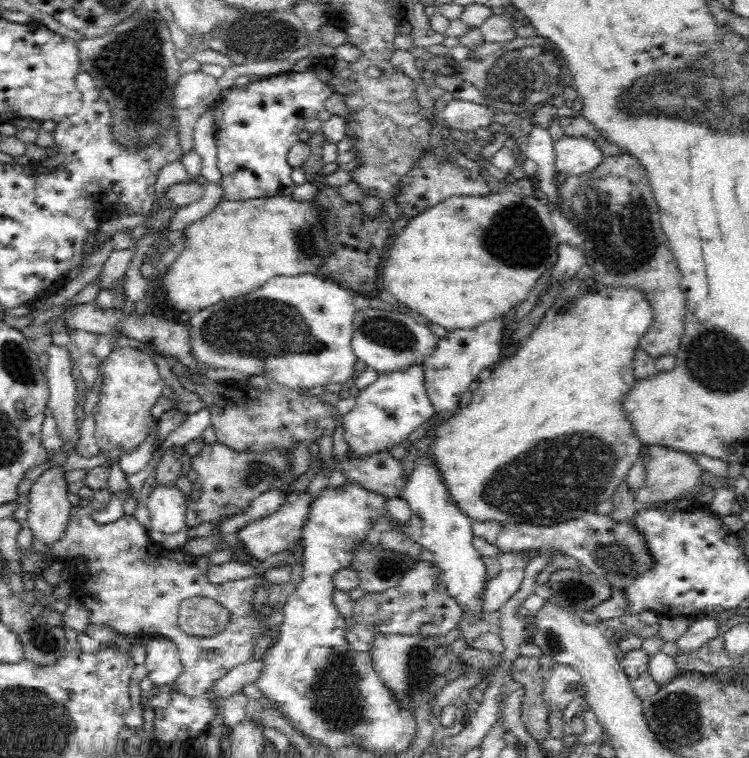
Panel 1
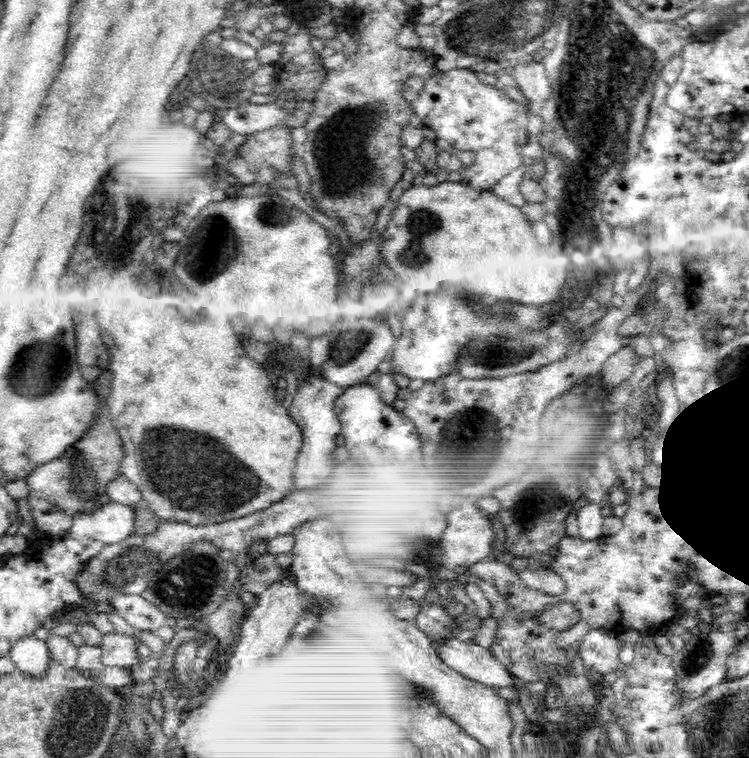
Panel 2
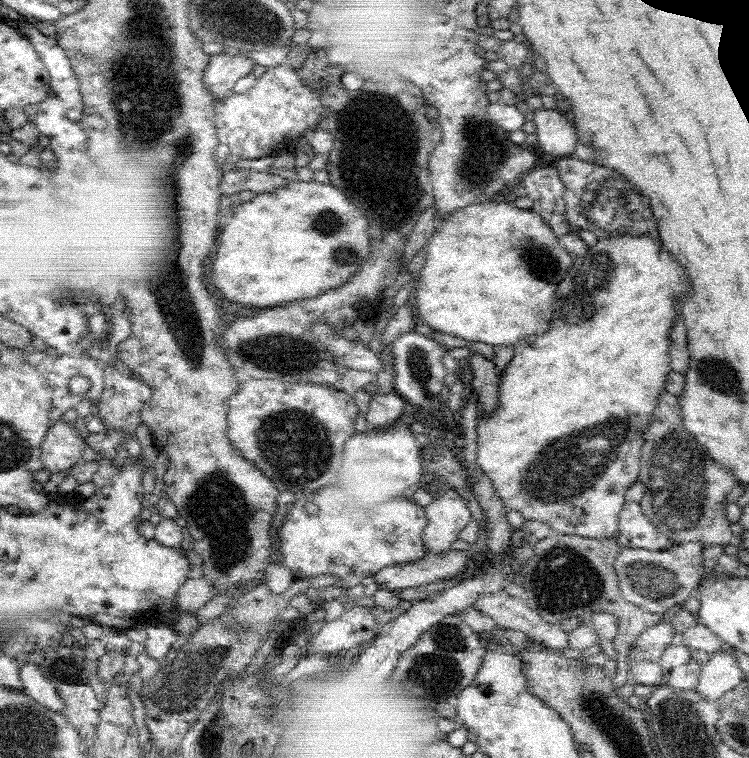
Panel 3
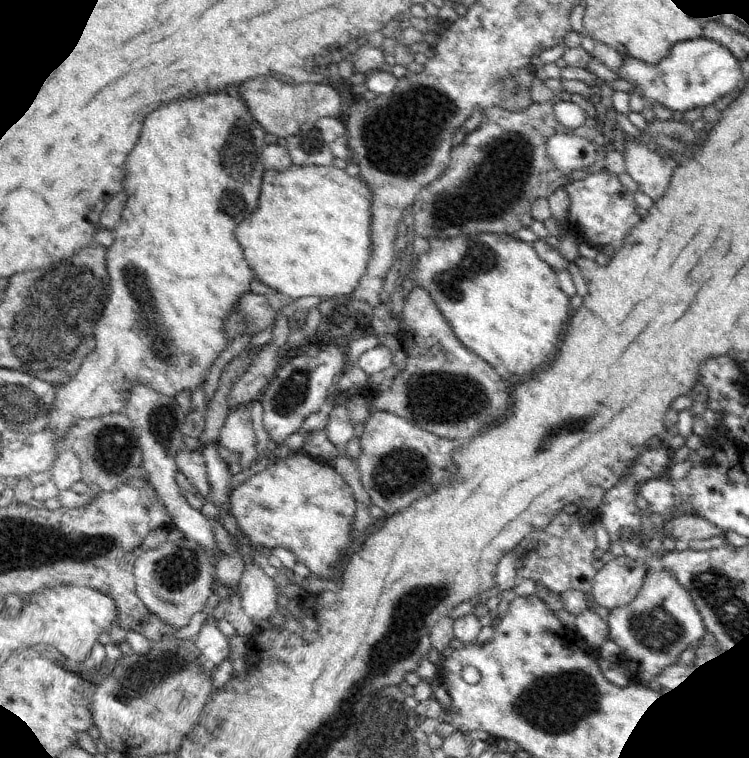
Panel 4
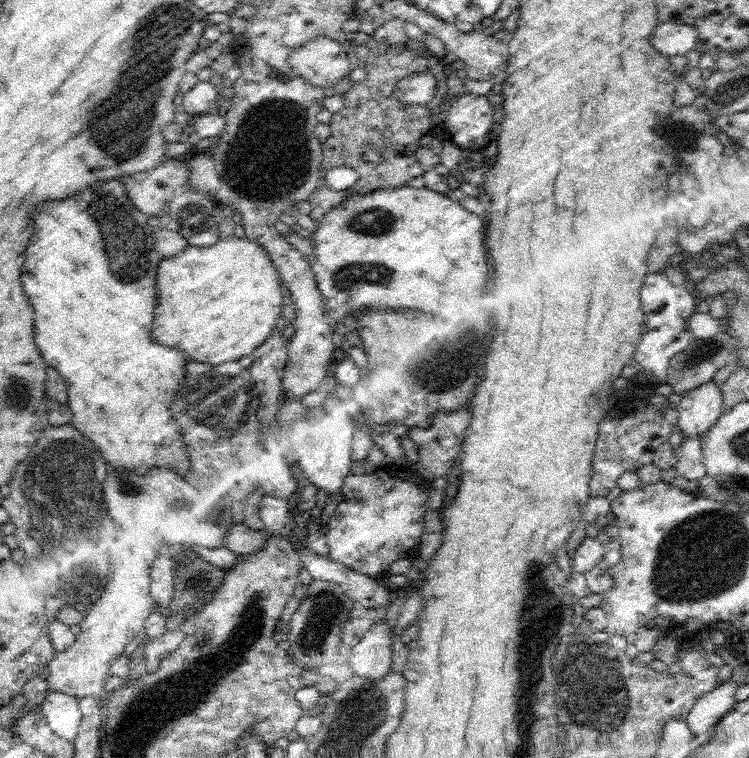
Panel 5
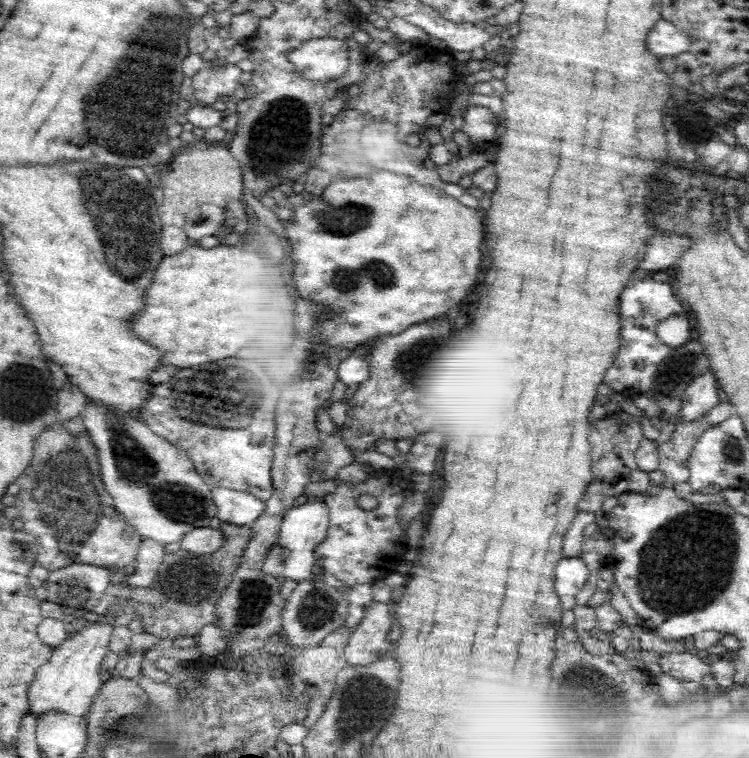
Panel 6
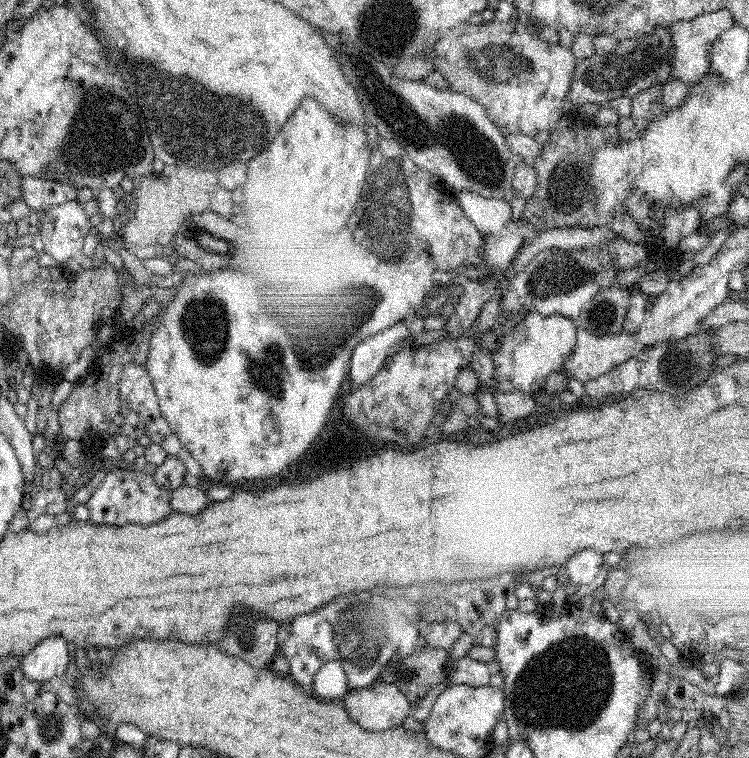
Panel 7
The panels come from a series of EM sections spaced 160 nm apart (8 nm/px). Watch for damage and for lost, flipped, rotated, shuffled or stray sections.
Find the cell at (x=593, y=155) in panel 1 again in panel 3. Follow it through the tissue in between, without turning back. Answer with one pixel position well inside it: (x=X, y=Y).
(x=558, y=138)

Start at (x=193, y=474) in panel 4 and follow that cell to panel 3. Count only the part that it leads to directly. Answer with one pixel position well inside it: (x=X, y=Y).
(x=430, y=568)

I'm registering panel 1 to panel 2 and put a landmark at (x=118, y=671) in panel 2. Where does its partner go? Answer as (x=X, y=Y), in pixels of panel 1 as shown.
(x=639, y=672)

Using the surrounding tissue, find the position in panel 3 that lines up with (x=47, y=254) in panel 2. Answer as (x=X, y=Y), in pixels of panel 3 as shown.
(x=692, y=253)

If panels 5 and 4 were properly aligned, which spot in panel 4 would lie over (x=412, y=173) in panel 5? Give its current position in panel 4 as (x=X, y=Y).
(x=522, y=222)

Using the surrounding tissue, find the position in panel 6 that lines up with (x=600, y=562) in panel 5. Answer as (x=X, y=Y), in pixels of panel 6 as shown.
(x=592, y=567)

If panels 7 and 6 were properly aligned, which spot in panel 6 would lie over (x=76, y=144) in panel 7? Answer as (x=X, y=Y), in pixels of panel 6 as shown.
(x=132, y=87)

